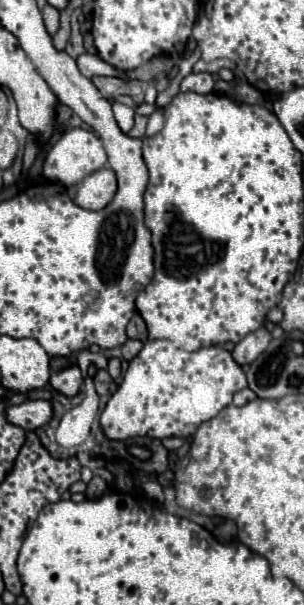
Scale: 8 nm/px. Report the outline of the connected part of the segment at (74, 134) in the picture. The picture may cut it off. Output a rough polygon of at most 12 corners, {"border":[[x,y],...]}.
{"border":[[70,130],[44,176],[68,188],[104,166],[100,138]]}

